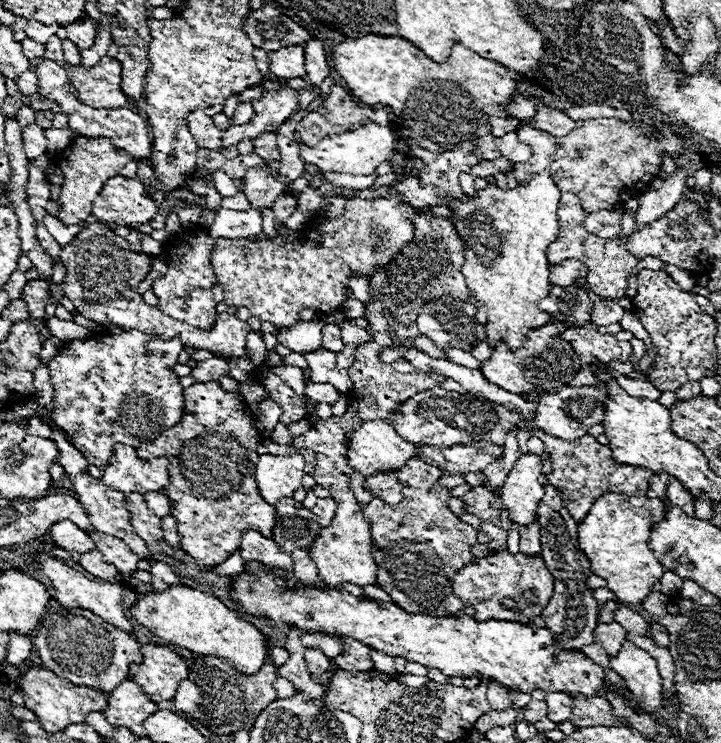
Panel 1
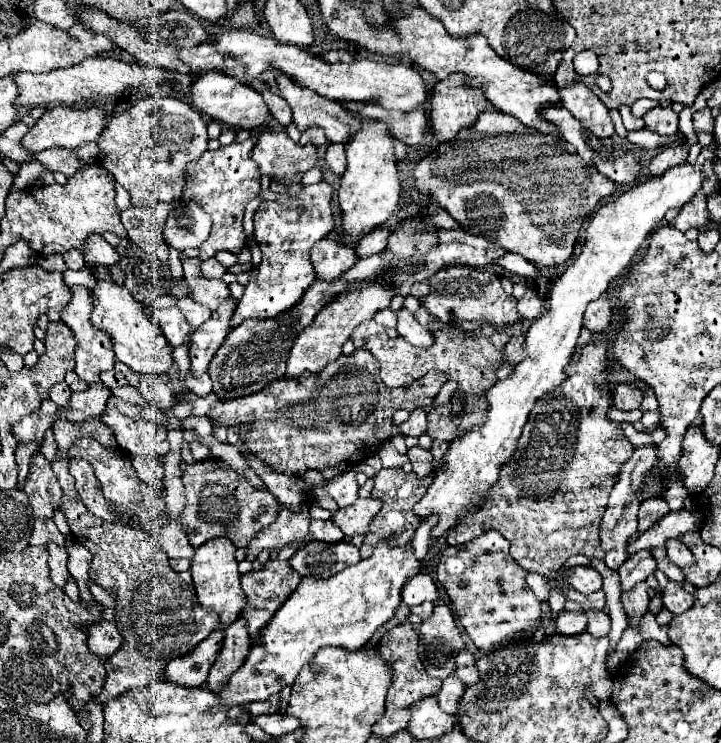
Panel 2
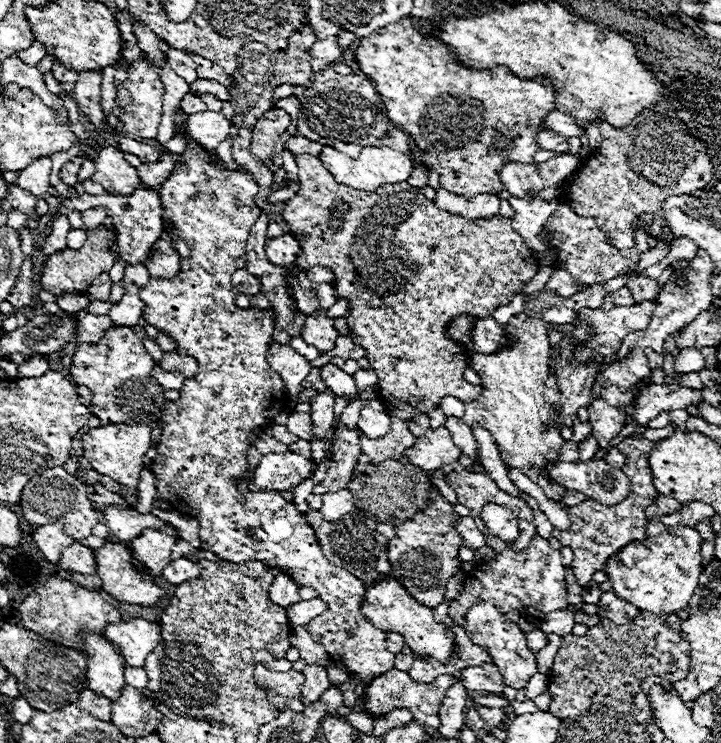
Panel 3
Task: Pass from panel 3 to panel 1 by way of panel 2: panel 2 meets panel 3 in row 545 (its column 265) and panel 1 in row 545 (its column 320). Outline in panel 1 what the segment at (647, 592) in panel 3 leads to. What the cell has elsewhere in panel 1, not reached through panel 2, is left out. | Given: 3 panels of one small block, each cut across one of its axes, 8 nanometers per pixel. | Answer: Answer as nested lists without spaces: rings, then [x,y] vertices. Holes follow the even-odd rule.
[[[608,492],[602,498],[598,498],[586,518],[578,524],[578,544],[584,550],[584,554],[590,560],[592,574],[606,580],[606,588],[616,594],[616,598],[622,604],[642,604],[646,596],[650,594],[650,588],[654,582],[658,582],[664,574],[664,566],[654,558],[652,550],[648,548],[650,540],[650,526],[654,522],[664,520],[664,504],[658,498],[638,498],[638,496],[626,496],[626,494],[614,494]]]

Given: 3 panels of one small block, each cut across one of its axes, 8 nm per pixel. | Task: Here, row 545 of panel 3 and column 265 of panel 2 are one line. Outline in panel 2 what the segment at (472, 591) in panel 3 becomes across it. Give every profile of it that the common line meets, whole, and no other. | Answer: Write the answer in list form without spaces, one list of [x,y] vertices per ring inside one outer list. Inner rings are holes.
[[[280,504],[278,520],[270,524],[266,530],[262,530],[250,544],[248,544],[248,554],[246,558],[252,562],[258,558],[262,550],[278,552],[282,546],[292,544],[292,542],[312,542],[312,534],[308,532],[310,524],[310,514],[308,514],[308,504],[302,508],[300,514],[290,512],[284,504]]]

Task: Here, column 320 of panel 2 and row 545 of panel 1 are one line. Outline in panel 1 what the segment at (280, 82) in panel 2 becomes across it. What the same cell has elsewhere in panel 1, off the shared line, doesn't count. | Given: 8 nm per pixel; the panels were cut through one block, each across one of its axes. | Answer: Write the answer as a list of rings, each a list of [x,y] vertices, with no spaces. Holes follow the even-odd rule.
[[[90,532],[88,536],[92,536],[92,540],[96,544],[96,550],[102,552],[106,562],[114,564],[120,574],[134,576],[142,556],[132,552],[128,548],[128,544],[124,544],[124,540],[120,540],[116,536],[110,536],[110,534],[102,534],[102,532]]]

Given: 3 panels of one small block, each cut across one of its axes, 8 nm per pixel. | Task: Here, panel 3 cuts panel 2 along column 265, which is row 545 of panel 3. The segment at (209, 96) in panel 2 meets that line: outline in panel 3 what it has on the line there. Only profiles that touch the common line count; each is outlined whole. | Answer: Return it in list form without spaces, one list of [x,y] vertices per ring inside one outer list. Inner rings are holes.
[[[106,542],[96,554],[96,574],[102,580],[102,588],[120,602],[152,606],[162,596],[164,590],[154,578],[142,578],[132,566],[130,550],[120,542]]]

